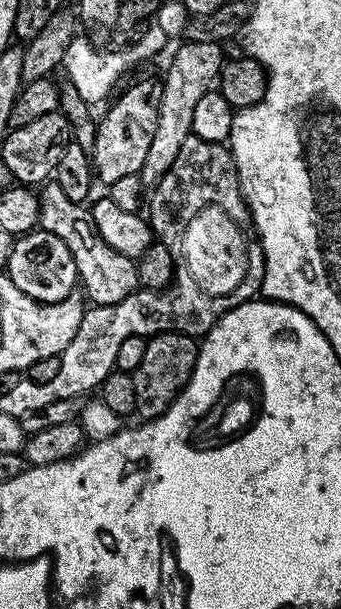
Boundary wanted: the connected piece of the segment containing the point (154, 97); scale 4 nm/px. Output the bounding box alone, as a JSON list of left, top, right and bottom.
[92,80,162,186]

